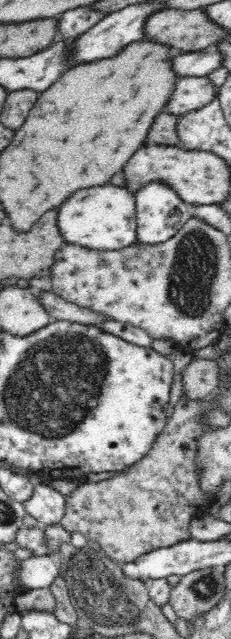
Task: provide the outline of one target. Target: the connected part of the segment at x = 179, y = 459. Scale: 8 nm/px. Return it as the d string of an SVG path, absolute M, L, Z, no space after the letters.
M181 397L174 408L174 414L167 419L163 431L156 437L150 452L142 460L135 462L124 474L108 480L97 483L81 481L74 490L64 496L65 514L60 522L62 527L70 534L80 532L87 540L98 542L101 550L117 563L130 562L153 550L174 546L192 538L189 522L207 512L213 501L202 495L198 471L194 464L197 440L210 429L200 425L200 412L213 409L210 405L211 399L213 397L200 401L184 401L184 397Z

